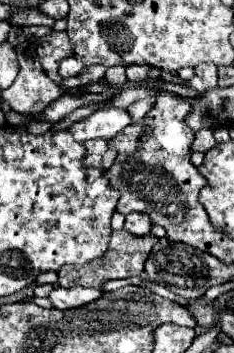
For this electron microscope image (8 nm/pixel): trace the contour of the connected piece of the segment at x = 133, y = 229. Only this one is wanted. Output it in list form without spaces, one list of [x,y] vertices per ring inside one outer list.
[[[129,213],[129,215],[125,217],[123,229],[129,231],[129,233],[133,233],[133,235],[145,235],[145,233],[149,233],[149,229],[151,229],[149,215],[143,215],[143,213]]]

